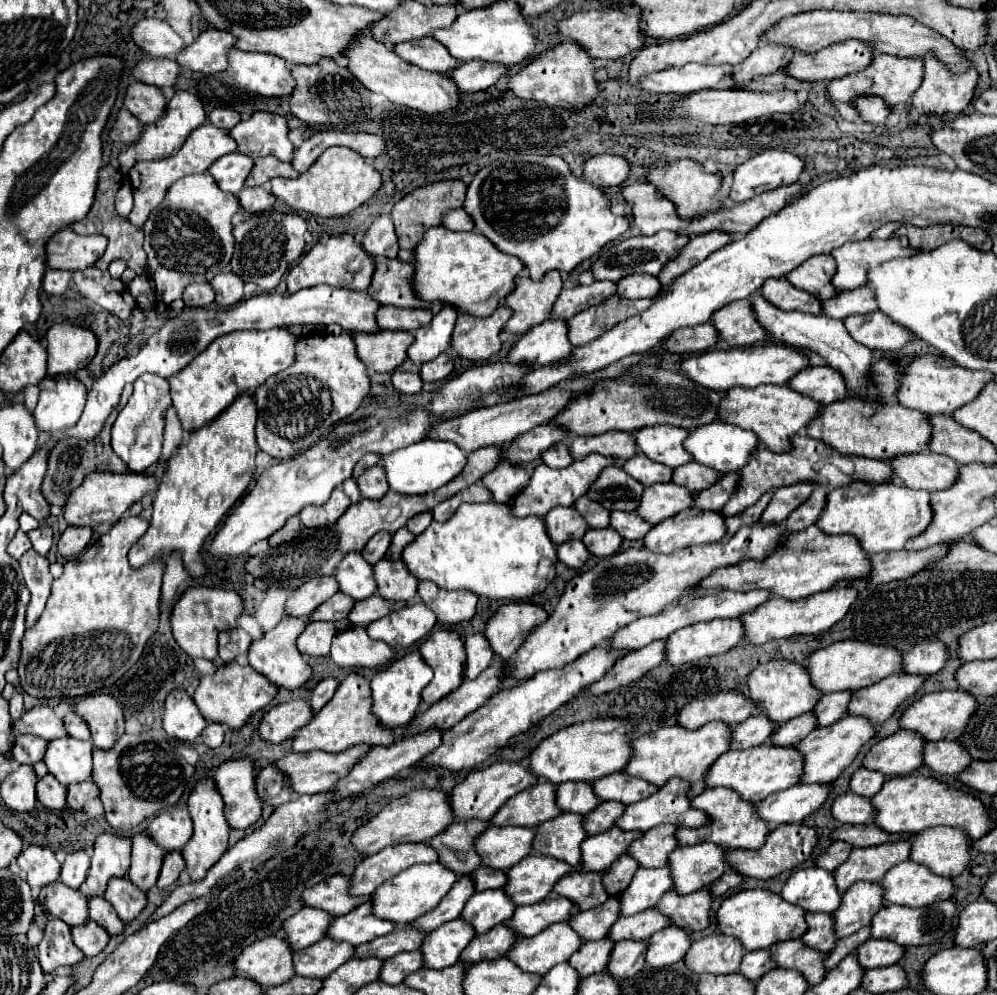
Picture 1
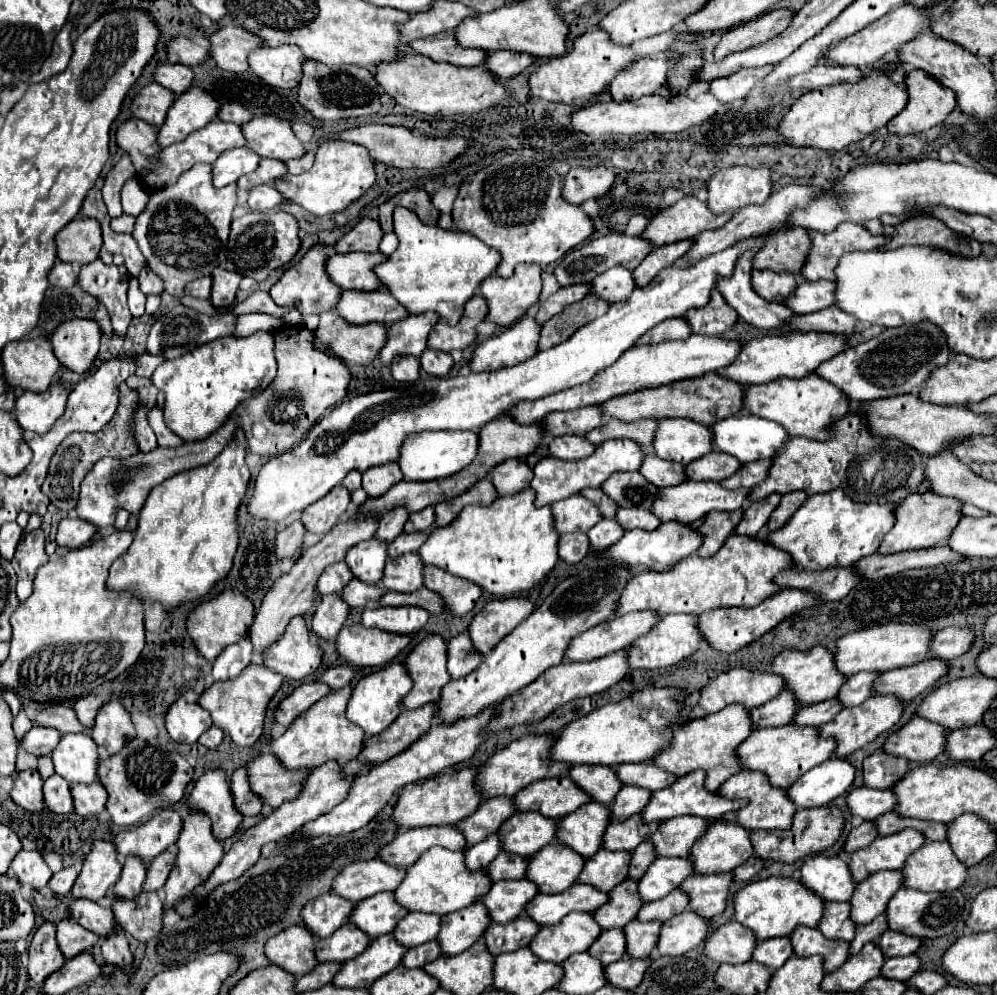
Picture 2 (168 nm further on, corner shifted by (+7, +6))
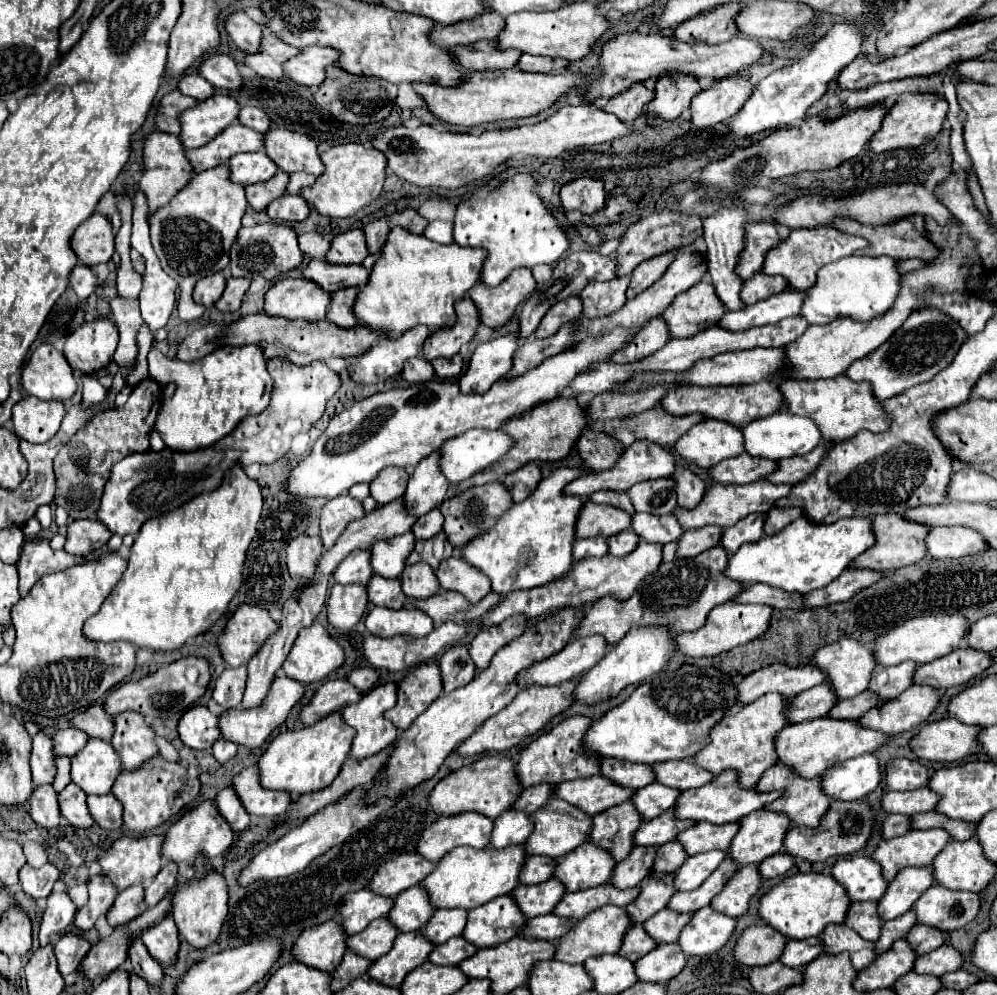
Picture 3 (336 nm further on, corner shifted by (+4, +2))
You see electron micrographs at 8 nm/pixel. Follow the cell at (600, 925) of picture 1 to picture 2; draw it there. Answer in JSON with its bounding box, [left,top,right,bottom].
[596,880,644,928]

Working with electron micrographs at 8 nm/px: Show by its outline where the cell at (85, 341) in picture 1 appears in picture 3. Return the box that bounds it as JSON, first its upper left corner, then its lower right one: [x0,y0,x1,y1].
[63,318,119,374]

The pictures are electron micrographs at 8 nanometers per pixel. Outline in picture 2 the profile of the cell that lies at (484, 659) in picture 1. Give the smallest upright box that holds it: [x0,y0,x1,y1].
[448,634,482,680]

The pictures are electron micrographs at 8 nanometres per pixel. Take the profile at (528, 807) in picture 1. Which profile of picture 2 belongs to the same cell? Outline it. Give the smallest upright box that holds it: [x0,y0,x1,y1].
[514,776,590,818]

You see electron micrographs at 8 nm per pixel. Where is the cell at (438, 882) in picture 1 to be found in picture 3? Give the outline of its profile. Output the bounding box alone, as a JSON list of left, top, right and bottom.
[419,846,523,910]

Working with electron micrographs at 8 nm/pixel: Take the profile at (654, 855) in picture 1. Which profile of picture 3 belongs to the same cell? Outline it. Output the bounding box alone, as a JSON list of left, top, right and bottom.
[677,822,739,856]

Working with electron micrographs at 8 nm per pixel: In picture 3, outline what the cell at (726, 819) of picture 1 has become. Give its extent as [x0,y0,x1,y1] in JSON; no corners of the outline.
[755,764,829,828]

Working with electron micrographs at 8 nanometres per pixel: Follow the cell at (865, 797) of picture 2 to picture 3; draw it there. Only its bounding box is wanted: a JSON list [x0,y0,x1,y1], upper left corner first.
[881,788,939,814]

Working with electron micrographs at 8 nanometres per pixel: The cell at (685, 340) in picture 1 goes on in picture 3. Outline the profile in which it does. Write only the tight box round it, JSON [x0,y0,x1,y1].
[611,316,671,364]

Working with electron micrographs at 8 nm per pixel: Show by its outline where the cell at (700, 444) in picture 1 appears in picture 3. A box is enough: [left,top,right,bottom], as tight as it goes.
[741,410,821,460]

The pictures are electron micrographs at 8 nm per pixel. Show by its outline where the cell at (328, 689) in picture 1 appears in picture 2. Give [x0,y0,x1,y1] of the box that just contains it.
[320,666,358,690]

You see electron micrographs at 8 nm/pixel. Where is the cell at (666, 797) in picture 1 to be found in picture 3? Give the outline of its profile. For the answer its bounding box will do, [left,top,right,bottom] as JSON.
[673,770,781,824]

